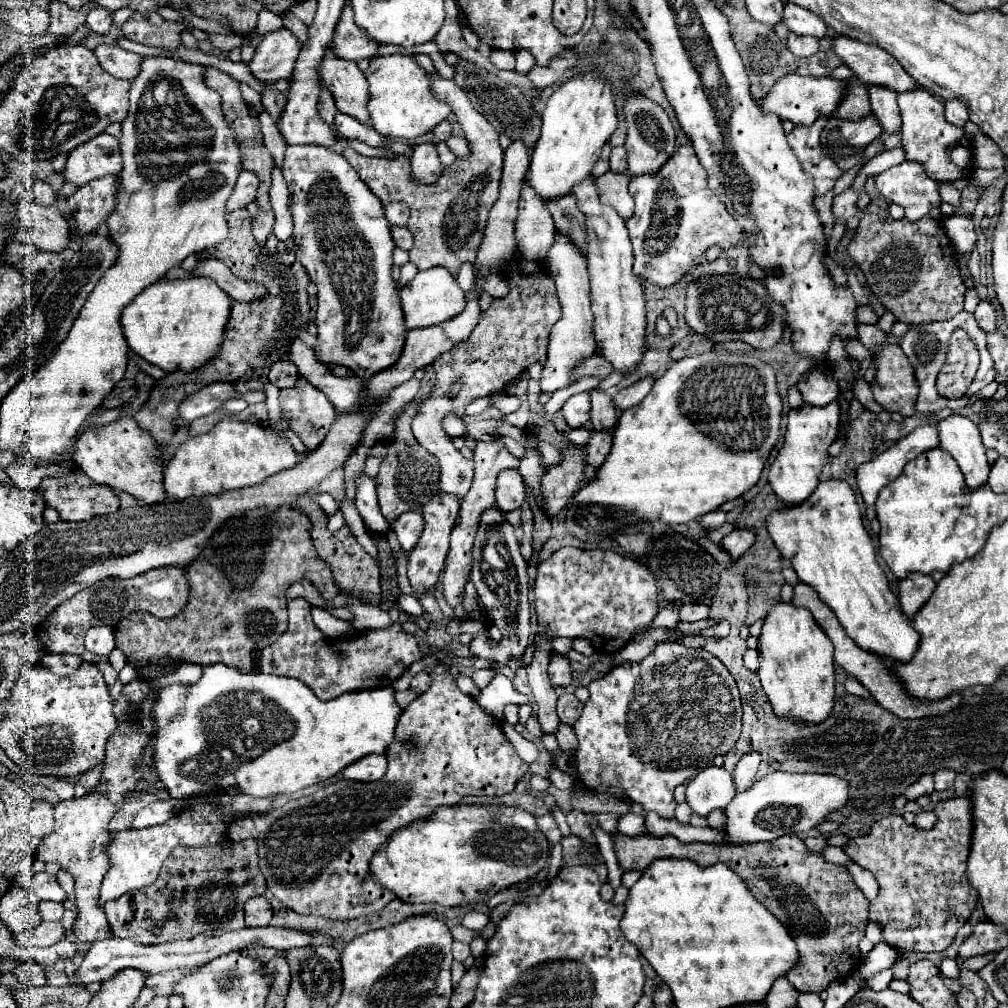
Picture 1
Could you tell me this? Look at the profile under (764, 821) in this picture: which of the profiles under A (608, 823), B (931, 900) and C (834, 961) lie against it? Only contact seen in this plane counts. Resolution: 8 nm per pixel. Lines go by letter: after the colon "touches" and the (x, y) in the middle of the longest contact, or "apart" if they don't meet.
A: apart
B: apart
C: touches (763, 841)

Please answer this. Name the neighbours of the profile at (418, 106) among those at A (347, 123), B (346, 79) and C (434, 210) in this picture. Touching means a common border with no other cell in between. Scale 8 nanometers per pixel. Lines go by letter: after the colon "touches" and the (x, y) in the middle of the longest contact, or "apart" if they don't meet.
A: touches (377, 134)
B: touches (367, 97)
C: touches (436, 98)

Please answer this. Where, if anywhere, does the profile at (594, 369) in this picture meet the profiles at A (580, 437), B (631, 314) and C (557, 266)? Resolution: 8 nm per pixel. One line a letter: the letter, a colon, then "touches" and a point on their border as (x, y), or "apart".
A: apart
B: touches (607, 358)
C: touches (580, 365)

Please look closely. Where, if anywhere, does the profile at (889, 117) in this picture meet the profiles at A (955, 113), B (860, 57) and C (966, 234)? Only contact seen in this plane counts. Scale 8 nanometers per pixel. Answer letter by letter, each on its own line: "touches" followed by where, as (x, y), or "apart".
A: apart
B: touches (885, 86)
C: apart

